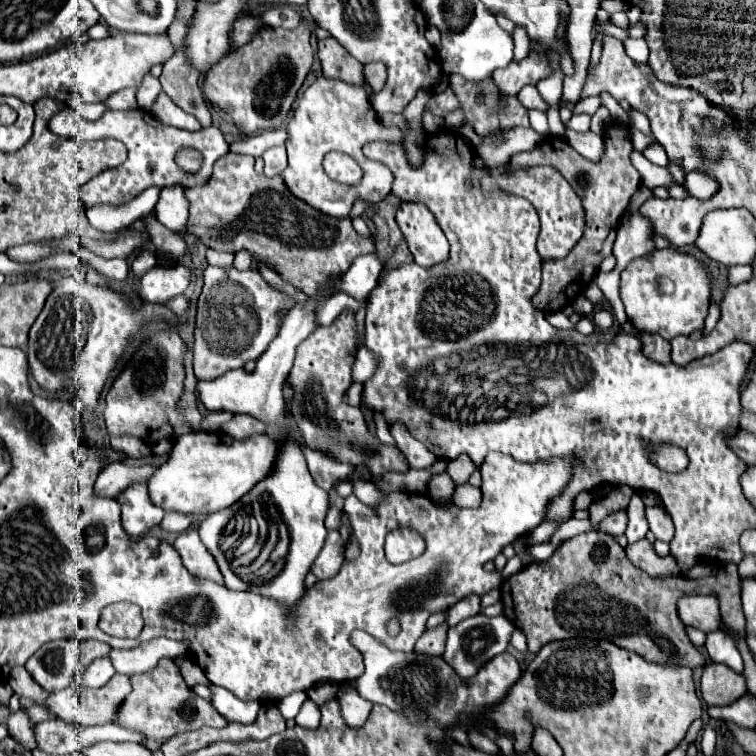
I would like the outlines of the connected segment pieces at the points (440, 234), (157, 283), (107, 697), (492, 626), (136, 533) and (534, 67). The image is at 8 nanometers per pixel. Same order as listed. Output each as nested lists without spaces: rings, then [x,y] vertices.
[[[400,203],[396,221],[414,255],[414,263],[432,267],[448,259],[446,235],[424,203]]]
[[[152,267],[140,279],[140,295],[150,303],[164,303],[186,291],[190,285],[190,269],[174,267]]]
[[[114,675],[110,679],[110,683],[104,685],[100,691],[76,691],[76,687],[72,687],[72,685],[62,689],[62,691],[54,691],[46,699],[46,707],[52,713],[56,713],[60,719],[76,723],[80,727],[106,725],[106,723],[114,723],[116,721],[116,713],[118,713],[120,705],[124,703],[124,699],[128,697],[130,691],[132,691],[130,679],[126,675]]]
[[[474,615],[472,619],[464,619],[456,627],[448,631],[448,641],[446,641],[446,651],[442,659],[454,669],[454,673],[462,679],[470,679],[478,673],[478,667],[500,655],[508,643],[510,643],[510,633],[514,631],[514,625],[500,617],[486,617],[486,615]]]
[[[146,483],[128,487],[128,491],[118,495],[118,501],[122,505],[122,527],[128,537],[142,537],[164,517],[164,509],[152,503]]]
[[[530,53],[524,61],[512,61],[508,67],[498,69],[494,75],[494,83],[504,95],[518,95],[524,85],[536,85],[542,77],[550,73],[550,65],[546,55],[538,57]]]

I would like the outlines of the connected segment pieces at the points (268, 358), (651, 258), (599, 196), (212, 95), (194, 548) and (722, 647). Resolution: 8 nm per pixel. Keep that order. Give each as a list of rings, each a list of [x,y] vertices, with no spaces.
[[[316,297],[312,299],[310,305],[306,307],[294,307],[288,317],[284,317],[282,327],[278,337],[270,343],[268,351],[258,359],[256,369],[252,373],[246,373],[244,369],[234,369],[228,371],[226,375],[214,379],[214,381],[198,381],[196,391],[198,391],[198,399],[200,403],[208,409],[208,411],[230,411],[230,413],[248,413],[256,419],[260,419],[266,425],[268,435],[280,435],[280,431],[290,431],[294,425],[290,421],[290,415],[286,413],[286,403],[282,397],[282,383],[288,377],[292,363],[294,363],[294,355],[296,355],[296,347],[316,329],[316,315],[314,315],[314,307],[322,301],[326,301],[328,297]]]
[[[654,249],[648,257],[638,257],[620,275],[620,299],[628,321],[640,333],[658,333],[664,339],[690,335],[700,329],[710,299],[710,275],[694,257],[674,249]]]
[[[606,129],[604,131],[604,157],[600,161],[588,161],[578,155],[566,139],[548,137],[532,151],[518,153],[510,157],[512,167],[532,167],[532,165],[550,165],[562,173],[566,181],[570,181],[572,189],[580,195],[584,211],[586,211],[586,231],[580,243],[570,251],[566,259],[550,259],[542,265],[542,287],[532,299],[536,307],[544,313],[560,311],[570,305],[584,289],[594,281],[592,275],[598,273],[598,265],[604,257],[612,255],[612,245],[616,241],[616,229],[622,213],[628,207],[630,197],[640,187],[640,173],[630,163],[630,153],[634,151],[628,129]]]
[[[302,19],[296,29],[262,27],[246,45],[222,57],[204,77],[204,95],[212,105],[224,107],[240,131],[278,129],[288,121],[292,103],[314,59],[310,45],[312,23]]]
[[[186,531],[182,533],[176,541],[174,541],[174,549],[178,551],[178,555],[182,557],[184,567],[202,579],[212,579],[216,583],[224,583],[222,575],[216,567],[216,561],[212,559],[212,555],[208,555],[208,549],[200,543],[200,537],[196,535],[196,531]]]
[[[722,629],[706,633],[704,647],[708,651],[708,657],[714,663],[724,663],[732,671],[742,673],[742,655],[740,655],[736,643],[730,639],[730,635],[726,635]]]

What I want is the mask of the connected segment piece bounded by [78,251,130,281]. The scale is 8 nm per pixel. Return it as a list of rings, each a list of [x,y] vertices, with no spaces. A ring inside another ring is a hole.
[[[80,251],[78,253],[82,259],[86,259],[100,275],[108,277],[108,279],[114,279],[114,281],[124,281],[130,273],[130,267],[128,267],[128,261],[126,259],[102,259],[102,257],[96,257],[92,255],[90,251]]]

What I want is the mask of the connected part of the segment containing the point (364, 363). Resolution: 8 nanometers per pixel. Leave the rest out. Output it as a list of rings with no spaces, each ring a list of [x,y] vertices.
[[[362,347],[356,353],[356,361],[354,361],[354,369],[352,369],[352,383],[364,383],[366,379],[370,379],[376,365],[378,363],[376,363],[374,355],[366,347]]]

